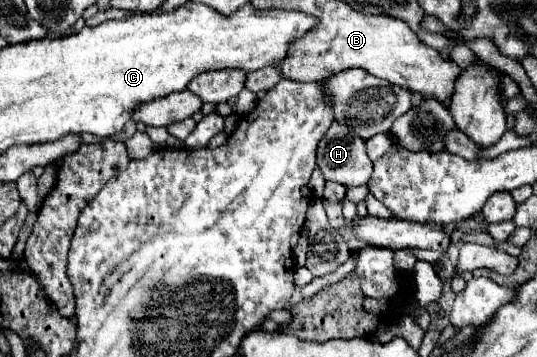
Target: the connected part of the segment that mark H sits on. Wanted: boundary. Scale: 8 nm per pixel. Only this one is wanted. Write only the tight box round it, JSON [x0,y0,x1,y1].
[316,122,372,188]

